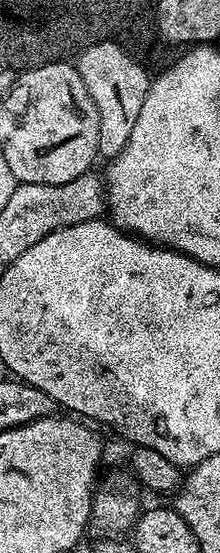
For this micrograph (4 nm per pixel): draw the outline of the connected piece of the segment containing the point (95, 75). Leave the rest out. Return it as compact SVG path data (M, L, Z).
M100 46L88 51L80 67L89 88L92 88L92 96L96 97L96 103L101 109L101 120L98 123L100 134L98 152L101 156L109 158L112 152L119 151L120 147L123 147L124 139L128 138L129 128L132 127L144 96L144 74L141 74L141 69L136 67L128 56L117 51L114 46Z

